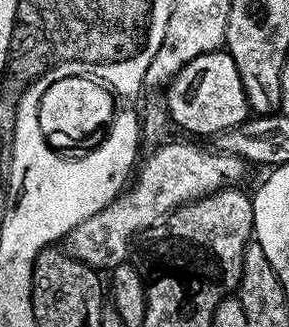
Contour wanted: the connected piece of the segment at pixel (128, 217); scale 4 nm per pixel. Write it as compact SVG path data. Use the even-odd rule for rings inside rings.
M195 141L187 142L191 143L164 142L156 146L152 150L156 151L138 164L126 190L109 206L81 221L81 225L65 236L66 250L74 259L96 269L114 269L128 258L129 244L139 232L154 228L185 203L194 203L207 195L214 195L216 191L242 184L239 182L243 174L249 171L248 164L243 160L210 146L198 147Z

